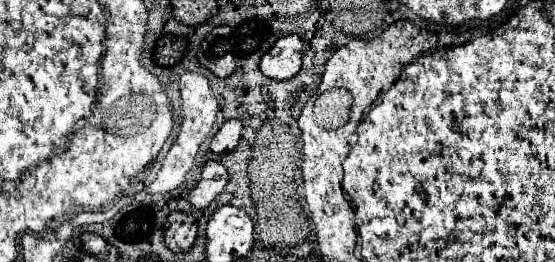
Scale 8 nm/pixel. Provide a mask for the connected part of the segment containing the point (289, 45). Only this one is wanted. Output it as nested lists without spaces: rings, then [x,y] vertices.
[[[289,34],[275,42],[275,46],[261,58],[261,72],[273,80],[289,80],[301,70],[305,42],[301,36]]]

